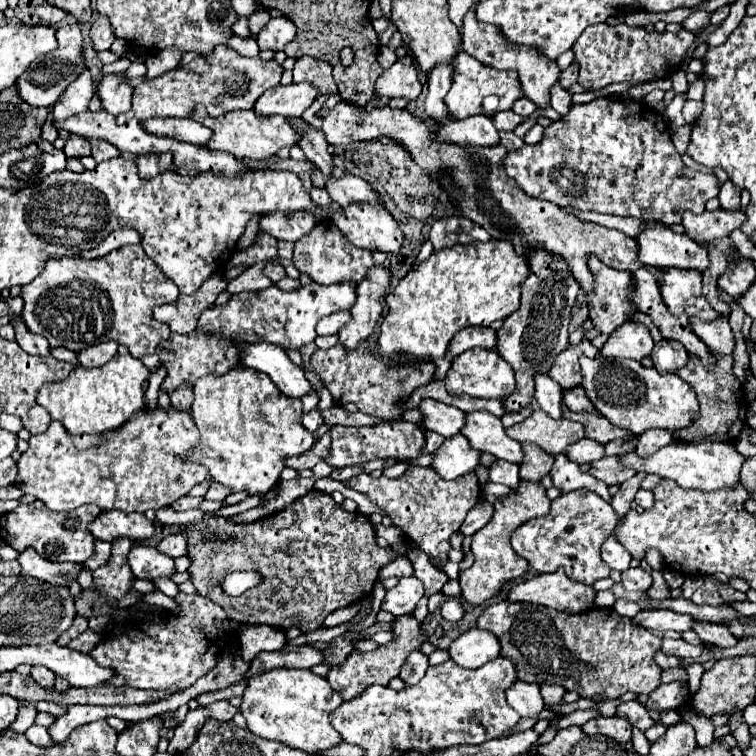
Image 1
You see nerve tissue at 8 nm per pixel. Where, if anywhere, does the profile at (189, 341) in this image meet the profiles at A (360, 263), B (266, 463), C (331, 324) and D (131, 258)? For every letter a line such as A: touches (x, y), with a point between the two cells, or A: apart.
A: touches (334, 283)
B: touches (216, 374)
C: touches (327, 316)
D: touches (162, 340)

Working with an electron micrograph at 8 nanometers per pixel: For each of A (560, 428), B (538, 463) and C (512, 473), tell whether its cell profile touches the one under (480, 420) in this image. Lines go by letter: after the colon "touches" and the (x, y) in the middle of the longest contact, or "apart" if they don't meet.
A: touches (512, 438)
B: touches (522, 455)
C: touches (507, 460)

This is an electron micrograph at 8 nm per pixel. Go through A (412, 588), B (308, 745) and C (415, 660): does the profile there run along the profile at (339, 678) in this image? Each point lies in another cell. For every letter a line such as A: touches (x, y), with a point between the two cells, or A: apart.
A: touches (403, 614)
B: touches (334, 689)
C: touches (405, 660)

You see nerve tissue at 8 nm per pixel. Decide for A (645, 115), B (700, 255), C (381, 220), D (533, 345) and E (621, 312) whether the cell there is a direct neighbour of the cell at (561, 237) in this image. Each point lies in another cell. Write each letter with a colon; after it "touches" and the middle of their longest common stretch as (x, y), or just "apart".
A: touches (524, 190)
B: touches (638, 251)
C: apart
D: touches (566, 264)
E: touches (604, 264)

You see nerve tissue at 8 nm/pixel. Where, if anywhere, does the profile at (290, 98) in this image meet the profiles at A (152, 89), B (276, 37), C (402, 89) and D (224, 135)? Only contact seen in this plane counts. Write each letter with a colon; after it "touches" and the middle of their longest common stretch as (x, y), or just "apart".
A: touches (264, 92)
B: apart
C: apart
D: touches (269, 114)

